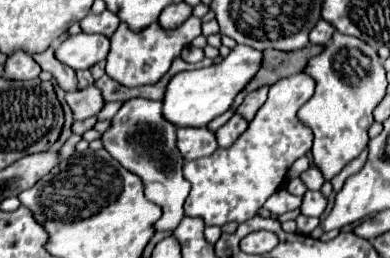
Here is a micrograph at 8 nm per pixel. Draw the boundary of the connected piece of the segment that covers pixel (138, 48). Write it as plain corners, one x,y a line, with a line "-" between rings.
190,16
182,26
174,30
164,30
158,24
146,26
146,30
130,30
124,22
120,22
118,30
110,38
110,52
106,58
106,74
114,78
116,82
124,86
144,86
144,84
154,84
158,78
162,78
172,60
180,56
182,48
186,48
196,36
202,34
202,20
196,16

